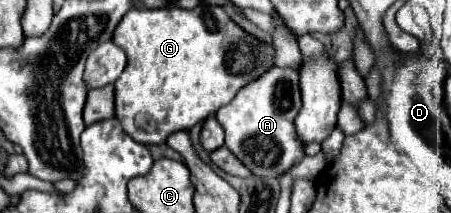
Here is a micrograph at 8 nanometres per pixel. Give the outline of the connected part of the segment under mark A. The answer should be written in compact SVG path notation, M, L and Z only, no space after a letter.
M273 66L255 82L243 86L237 96L221 106L215 114L225 130L225 146L261 178L277 178L305 156L305 150L295 134L293 120L301 110L299 74L291 68Z

